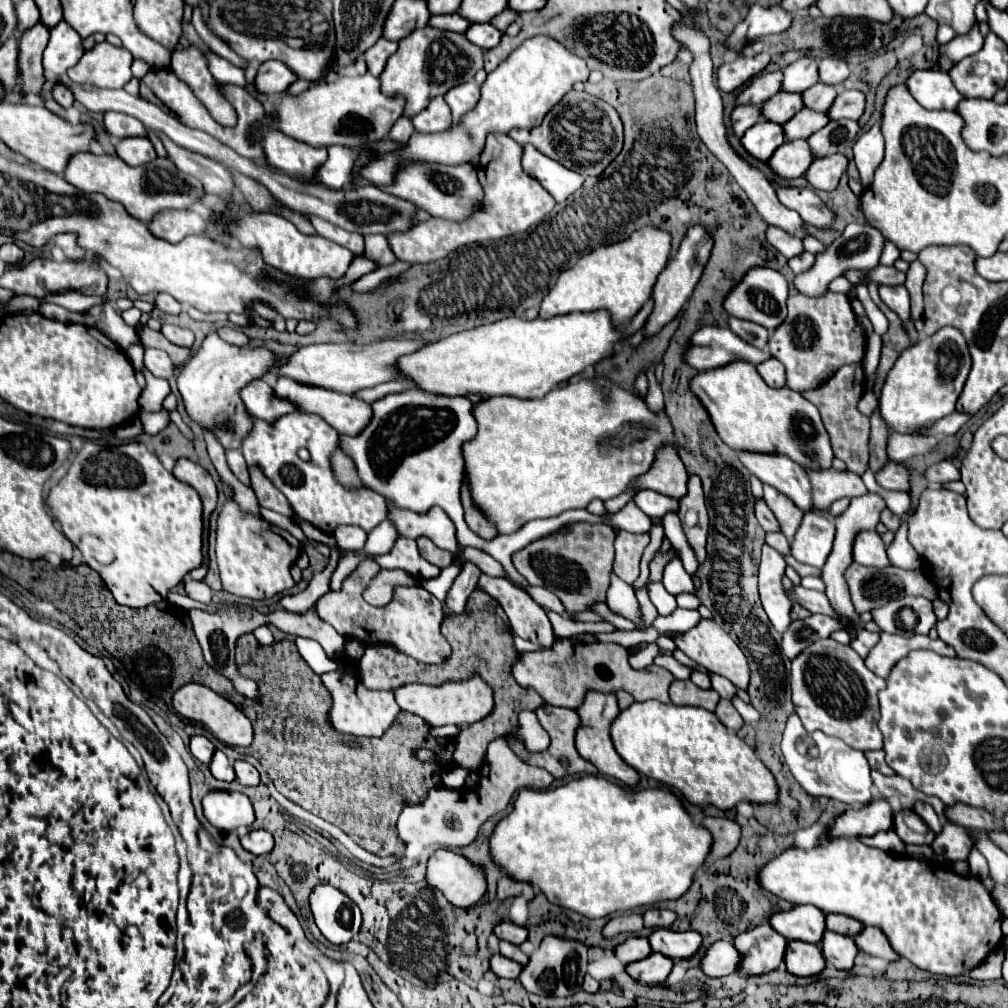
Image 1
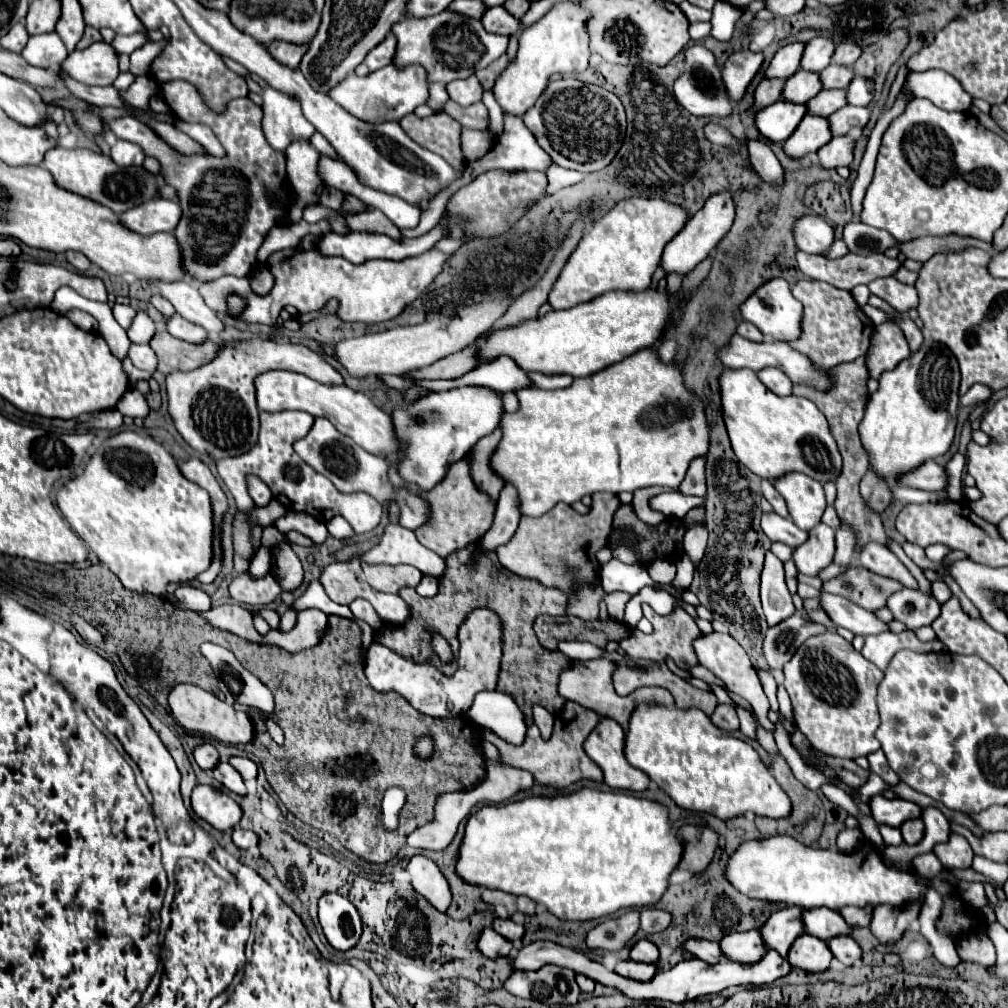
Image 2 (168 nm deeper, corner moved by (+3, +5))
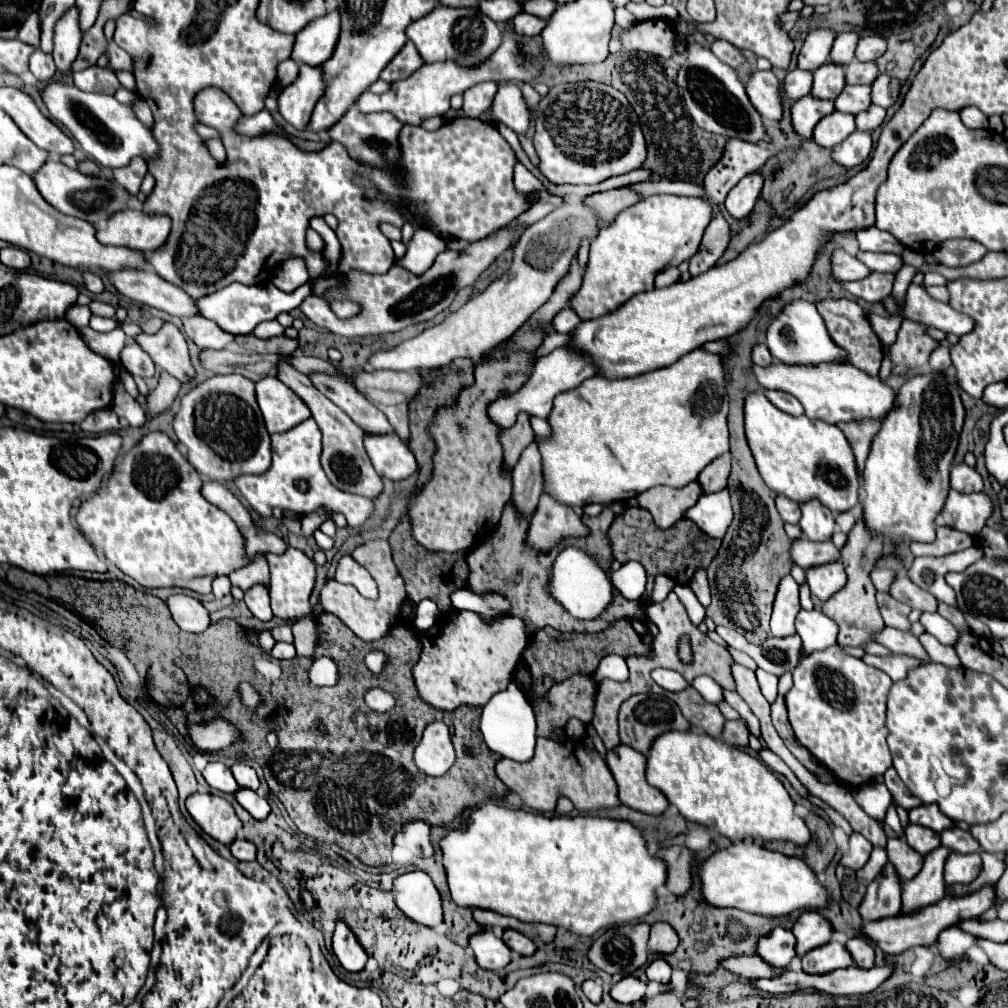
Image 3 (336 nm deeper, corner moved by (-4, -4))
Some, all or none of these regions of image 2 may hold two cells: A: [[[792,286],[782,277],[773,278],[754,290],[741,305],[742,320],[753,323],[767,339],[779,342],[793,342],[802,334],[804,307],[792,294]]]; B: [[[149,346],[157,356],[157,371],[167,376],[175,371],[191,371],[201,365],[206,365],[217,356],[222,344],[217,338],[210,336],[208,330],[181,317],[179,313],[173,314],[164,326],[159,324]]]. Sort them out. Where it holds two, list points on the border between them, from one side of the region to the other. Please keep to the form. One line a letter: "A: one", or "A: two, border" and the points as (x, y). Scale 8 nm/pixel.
A: one
B: two, border (164, 326), (173, 336), (189, 342), (201, 343), (210, 337)

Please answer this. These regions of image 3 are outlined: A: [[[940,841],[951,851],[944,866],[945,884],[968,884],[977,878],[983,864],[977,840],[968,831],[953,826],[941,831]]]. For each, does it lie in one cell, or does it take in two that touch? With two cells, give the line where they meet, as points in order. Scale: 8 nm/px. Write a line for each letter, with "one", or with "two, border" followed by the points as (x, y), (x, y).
A: two, border (980, 852), (965, 853), (951, 853)

